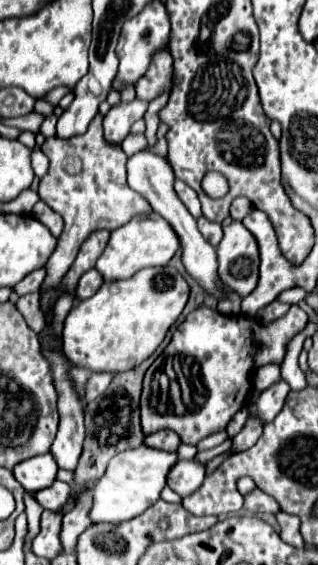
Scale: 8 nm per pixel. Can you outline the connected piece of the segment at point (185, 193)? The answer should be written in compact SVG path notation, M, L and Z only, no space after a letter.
M176 180L176 182L174 182L174 190L176 190L178 198L182 200L182 204L186 206L186 210L188 210L194 218L200 218L200 216L202 216L202 214L200 214L200 200L198 200L196 192L194 192L188 184L184 184L182 180Z

